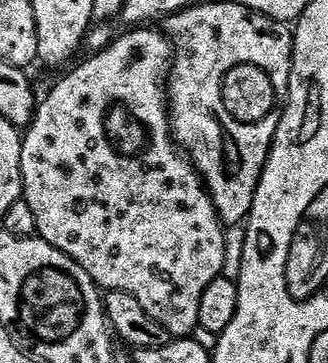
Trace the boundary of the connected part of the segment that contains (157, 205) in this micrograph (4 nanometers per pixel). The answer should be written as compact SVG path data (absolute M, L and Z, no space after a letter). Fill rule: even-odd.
M142 26L137 30L127 31L130 32L127 36L122 36L119 40L117 37L109 46L95 51L98 53L91 60L86 60L79 68L72 69L47 96L44 96L38 105L38 111L34 114L33 122L25 129L22 137L22 199L28 202L28 206L32 206L32 214L36 214L37 235L56 246L56 250L68 254L80 266L84 266L84 270L88 270L99 289L132 294L132 298L136 298L136 302L140 302L140 306L144 306L144 310L148 310L148 314L156 318L156 322L160 322L160 326L164 326L164 330L168 330L171 337L186 338L193 333L190 331L198 328L201 295L215 278L222 275L226 228L222 219L218 217L214 199L206 191L200 172L182 157L181 150L174 145L172 116L168 111L168 104L166 108L168 96L164 91L164 78L169 77L172 67L172 45L161 31L149 32L148 29L149 27Z

